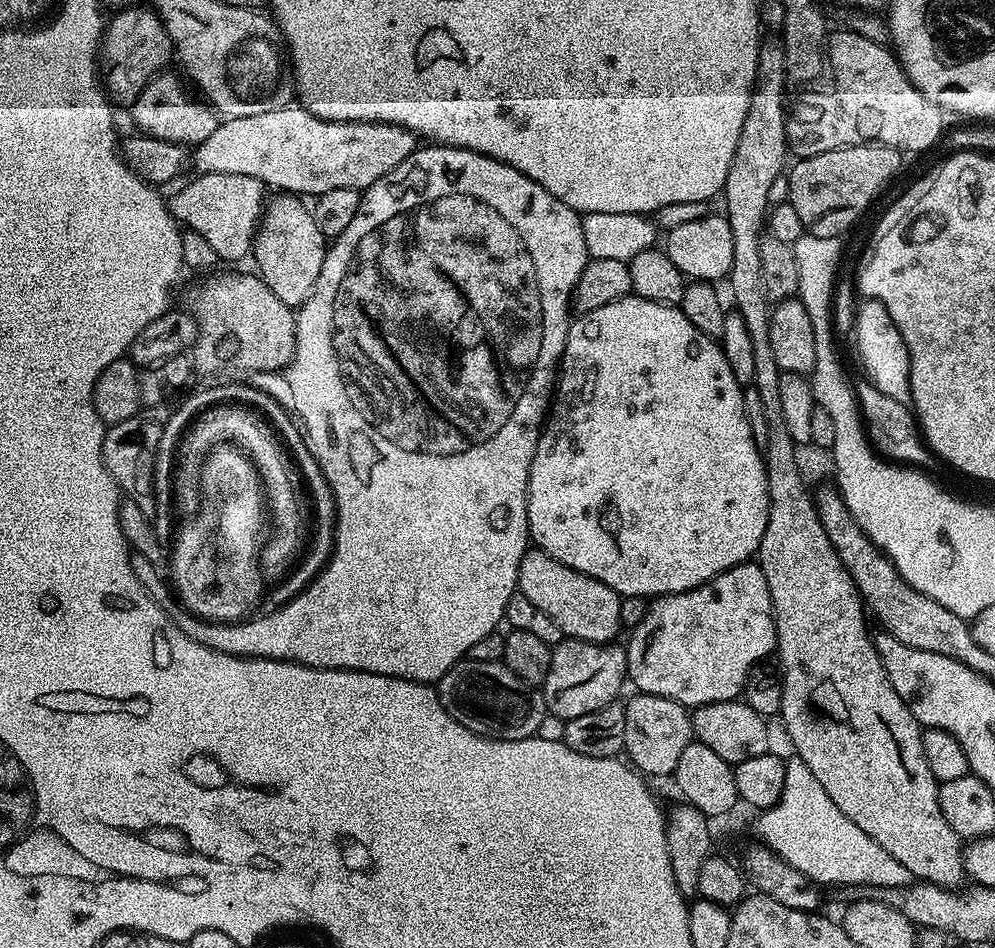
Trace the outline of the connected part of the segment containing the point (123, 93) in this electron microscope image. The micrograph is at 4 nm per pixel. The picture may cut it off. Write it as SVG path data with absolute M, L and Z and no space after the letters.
M133 4L117 11L113 20L107 21L104 38L100 45L99 59L102 61L102 80L109 97L117 101L132 102L165 66L173 55L173 44L157 13L148 6Z

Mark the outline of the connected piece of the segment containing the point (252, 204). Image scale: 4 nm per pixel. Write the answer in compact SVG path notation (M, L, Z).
M205 172L185 188L167 197L172 216L185 229L202 234L220 262L249 259L256 242L256 230L266 207L266 186L258 178L246 174Z

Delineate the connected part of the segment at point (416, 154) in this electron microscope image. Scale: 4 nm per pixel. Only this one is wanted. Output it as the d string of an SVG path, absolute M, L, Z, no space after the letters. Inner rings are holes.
M436 144L428 147L432 148L417 147L410 158L406 158L406 162L394 166L394 170L390 170L382 178L378 178L378 182L374 182L368 188L363 189L358 214L354 214L350 226L346 226L346 230L342 230L342 234L335 237L327 245L324 261L322 262L322 274L318 274L318 282L314 286L310 298L306 298L304 305L295 313L296 349L292 355L292 361L286 369L286 375L288 375L288 390L292 394L293 405L291 404L291 407L302 425L310 454L314 454L314 458L330 486L332 496L336 499L336 530L332 555L328 557L328 563L312 577L308 587L302 589L288 603L273 607L271 609L273 612L268 612L265 616L253 615L243 622L213 622L187 610L182 610L179 603L169 606L168 603L171 602L173 593L170 588L170 593L168 593L163 578L156 573L159 572L157 565L151 564L145 556L133 555L132 557L134 574L144 583L146 591L156 599L157 604L167 606L166 611L172 617L173 622L190 638L194 638L194 642L202 642L202 646L210 646L214 650L225 652L231 656L257 656L267 660L292 660L295 664L305 664L311 668L345 668L355 672L382 674L390 678L417 680L420 684L432 684L433 682L439 682L459 660L465 659L472 646L477 645L482 638L486 638L491 632L495 632L501 627L500 624L504 620L506 606L512 595L518 591L518 570L522 566L522 558L525 552L529 551L530 548L530 537L528 535L528 475L530 474L530 462L534 458L534 450L538 446L540 430L544 426L546 413L549 411L550 401L554 396L554 385L558 379L558 365L561 356L564 354L564 343L568 337L568 325L570 323L568 308L570 312L572 291L576 289L578 278L590 259L587 240L583 236L581 213L576 212L570 206L566 206L566 202L558 202L558 198L554 198L554 194L550 194L542 186L538 186L538 182L526 178L526 174L514 170L509 164L498 162L493 156L483 156L480 152L472 152L468 148L453 148L446 144Z

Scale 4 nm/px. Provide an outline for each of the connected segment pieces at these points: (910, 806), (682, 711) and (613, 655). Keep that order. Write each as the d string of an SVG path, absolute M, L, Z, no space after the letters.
M761 39L750 110L746 112L746 122L742 124L742 134L734 150L730 174L726 174L722 193L723 211L734 234L734 262L731 263L728 283L735 302L733 305L742 314L754 344L752 386L760 394L766 422L769 423L769 444L762 449L768 479L768 521L766 534L762 534L758 563L762 574L766 574L766 586L770 590L772 617L776 619L776 652L780 675L784 678L779 719L784 720L784 728L796 747L795 755L806 762L810 770L814 770L814 778L822 782L822 790L830 794L834 806L838 806L838 810L842 810L842 814L846 814L854 826L866 830L866 834L870 834L870 838L874 838L874 842L878 842L886 854L898 858L898 862L902 862L902 866L906 866L906 870L910 870L917 881L955 889L966 880L964 848L962 838L953 830L950 822L946 822L946 814L942 814L940 809L940 784L934 774L930 774L930 762L926 762L924 732L890 684L883 669L873 633L868 633L866 605L860 599L856 584L844 567L842 558L838 558L818 518L813 493L808 493L810 484L802 478L794 458L796 444L790 438L790 430L786 430L786 422L782 418L782 397L779 395L781 370L774 361L770 347L769 318L772 308L762 284L760 241L770 211L770 186L774 186L774 178L785 171L784 156L789 155L786 104L784 108L784 88L787 84L783 39Z
M636 694L633 697L632 701L627 701L624 704L624 713L626 714L624 752L627 759L645 777L671 777L678 766L678 757L682 755L682 750L686 750L686 746L693 743L694 740L689 709L670 698L658 698L643 694Z
M571 638L561 639L560 643L555 645L550 658L550 670L546 674L542 685L544 694L544 703L547 711L553 716L563 720L573 720L582 718L582 714L590 714L602 706L613 703L620 692L620 687L626 684L628 675L628 654L623 647L619 648L619 643L595 644L594 642L582 642Z

